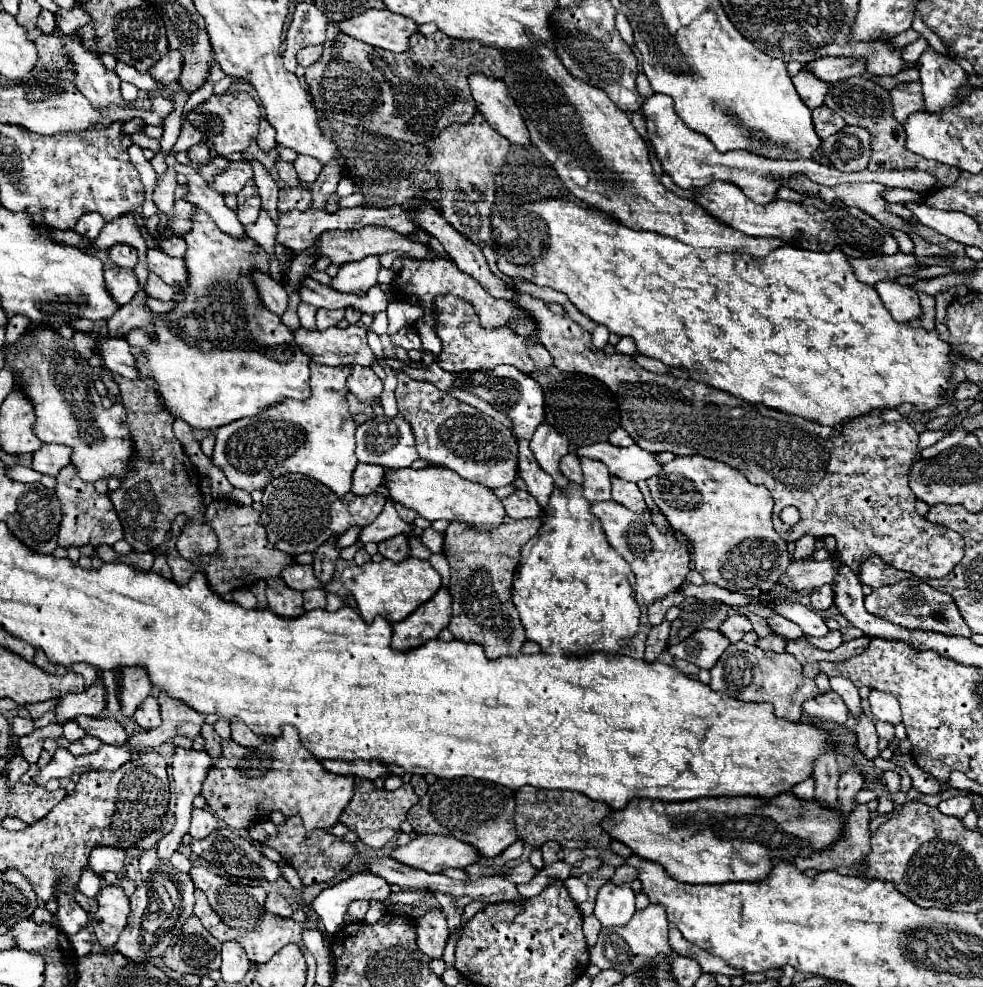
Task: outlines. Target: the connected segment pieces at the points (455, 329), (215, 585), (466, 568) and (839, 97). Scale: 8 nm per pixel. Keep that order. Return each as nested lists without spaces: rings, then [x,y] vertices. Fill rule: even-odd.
[[[444,295],[436,299],[438,311],[438,325],[436,333],[442,339],[442,355],[438,355],[438,365],[446,371],[476,371],[476,369],[490,369],[494,365],[514,365],[522,373],[530,375],[534,369],[550,369],[552,357],[550,353],[538,345],[526,345],[522,337],[510,333],[510,329],[482,329],[478,325],[478,317],[470,303],[454,297]]]
[[[220,497],[220,499],[214,499],[208,507],[206,507],[206,523],[216,531],[218,535],[218,549],[216,553],[212,555],[204,555],[204,557],[196,557],[192,561],[184,559],[174,543],[176,543],[176,537],[180,535],[182,527],[186,523],[186,517],[178,515],[172,523],[172,529],[168,531],[168,551],[166,551],[166,559],[168,559],[168,565],[172,569],[172,579],[180,585],[188,583],[190,577],[196,573],[196,571],[204,571],[208,575],[208,583],[210,587],[220,593],[220,595],[226,595],[234,589],[240,589],[240,587],[250,587],[254,581],[258,579],[268,579],[268,577],[278,577],[282,573],[282,569],[286,565],[290,565],[294,559],[278,549],[274,549],[268,539],[266,539],[266,531],[264,527],[260,525],[260,513],[254,509],[254,507],[244,507],[244,505],[238,505],[236,501],[232,499],[226,499],[226,497]]]
[[[540,519],[502,521],[494,533],[474,533],[468,525],[450,523],[444,533],[444,555],[450,563],[452,617],[448,629],[454,639],[480,643],[488,659],[500,655],[518,655],[526,633],[512,603],[512,579],[520,561],[522,545],[540,529]]]
[[[850,77],[850,79],[842,79],[834,85],[830,85],[830,89],[826,93],[826,99],[824,99],[824,105],[830,107],[832,111],[838,111],[838,115],[848,125],[860,125],[860,127],[872,131],[874,155],[870,157],[870,165],[868,165],[870,171],[894,171],[894,169],[906,171],[906,169],[916,169],[918,167],[920,171],[932,173],[938,179],[936,189],[944,189],[948,185],[948,179],[950,179],[950,185],[952,185],[960,177],[960,169],[956,169],[956,167],[948,169],[948,165],[924,159],[924,157],[920,157],[916,153],[910,153],[906,149],[906,145],[904,145],[904,139],[906,139],[904,127],[890,113],[890,97],[886,97],[886,93],[888,93],[886,89],[874,85],[870,79]]]

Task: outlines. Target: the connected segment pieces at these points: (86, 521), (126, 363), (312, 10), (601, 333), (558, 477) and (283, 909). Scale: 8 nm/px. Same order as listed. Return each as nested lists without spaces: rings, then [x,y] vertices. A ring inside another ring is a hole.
[[[72,463],[66,465],[58,473],[56,493],[58,493],[58,499],[62,501],[62,511],[64,511],[60,533],[58,533],[58,545],[82,547],[82,545],[90,543],[94,547],[100,547],[104,543],[114,545],[116,541],[120,541],[124,537],[122,525],[118,521],[118,515],[114,513],[114,507],[112,507],[112,501],[108,499],[108,495],[98,493],[90,481],[82,481],[78,475],[78,469]]]
[[[108,337],[106,341],[98,341],[98,351],[110,371],[126,379],[138,379],[136,359],[130,353],[130,345],[124,337]]]
[[[298,3],[292,23],[286,31],[286,51],[284,51],[284,67],[288,71],[296,71],[296,53],[302,47],[312,45],[312,41],[324,41],[326,39],[326,25],[328,19],[320,9],[316,9],[314,3]]]
[[[600,325],[598,329],[592,331],[592,343],[594,343],[598,349],[604,349],[604,347],[608,345],[608,335],[610,335],[610,331]]]
[[[544,421],[534,431],[534,437],[530,441],[530,449],[536,455],[536,461],[540,463],[540,467],[548,475],[552,475],[554,483],[558,487],[566,487],[568,485],[568,479],[562,477],[562,473],[558,469],[560,459],[570,451],[570,443],[566,441],[566,437],[562,437],[552,425],[548,425]]]
[[[268,893],[266,909],[268,909],[270,913],[280,915],[280,917],[290,917],[290,915],[294,913],[294,911],[292,911],[292,907],[290,907],[290,903],[288,903],[282,895],[278,895],[278,893]]]

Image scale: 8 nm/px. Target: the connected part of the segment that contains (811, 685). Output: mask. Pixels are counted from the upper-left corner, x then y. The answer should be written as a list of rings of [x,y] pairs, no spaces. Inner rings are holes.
[[[738,641],[722,653],[716,665],[710,669],[710,687],[714,691],[726,693],[732,699],[748,701],[748,703],[772,703],[778,717],[800,723],[802,719],[802,703],[820,695],[814,679],[804,677],[802,665],[790,653],[772,653],[764,651],[756,645],[748,645]]]

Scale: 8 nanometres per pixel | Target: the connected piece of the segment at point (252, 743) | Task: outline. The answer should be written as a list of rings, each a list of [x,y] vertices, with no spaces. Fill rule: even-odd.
[[[232,721],[232,739],[242,745],[242,747],[258,747],[260,743],[270,741],[268,737],[260,737],[256,733],[252,733],[246,725],[242,725],[240,721]]]

